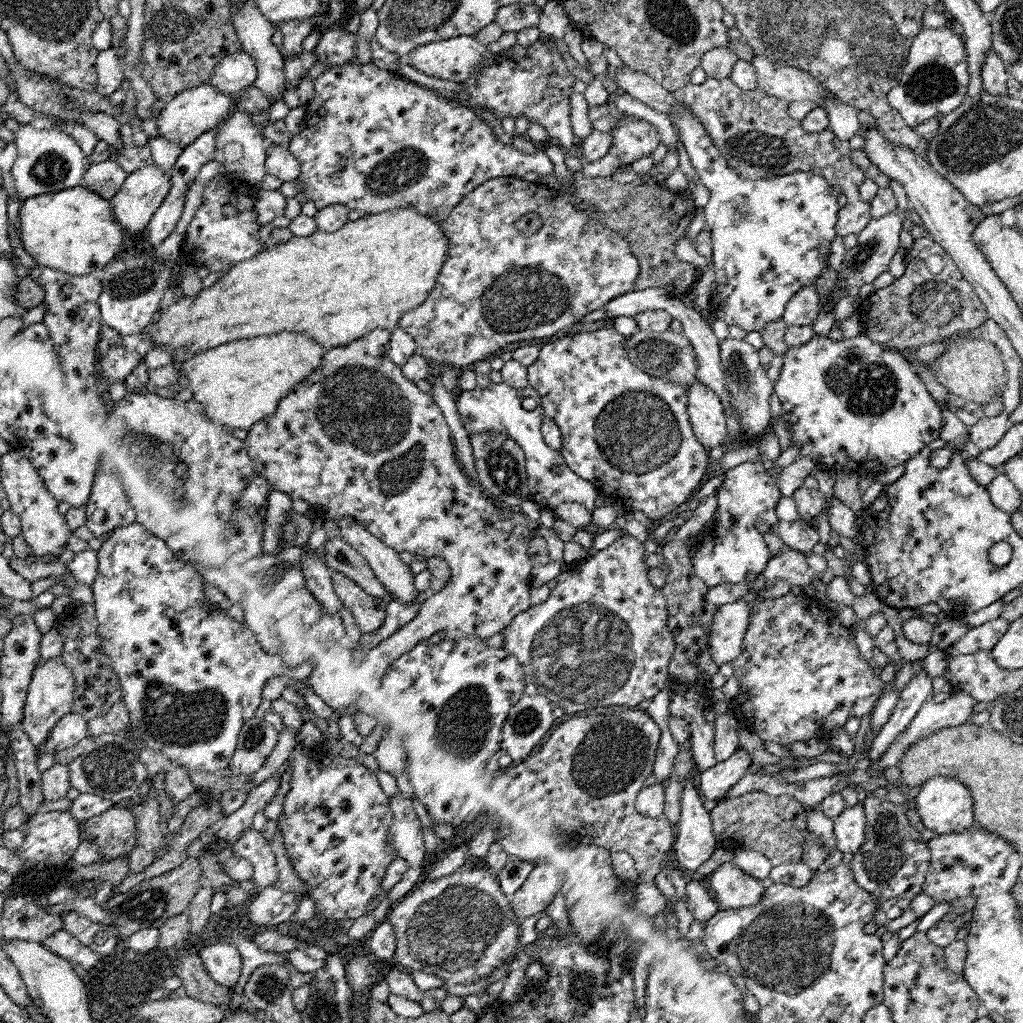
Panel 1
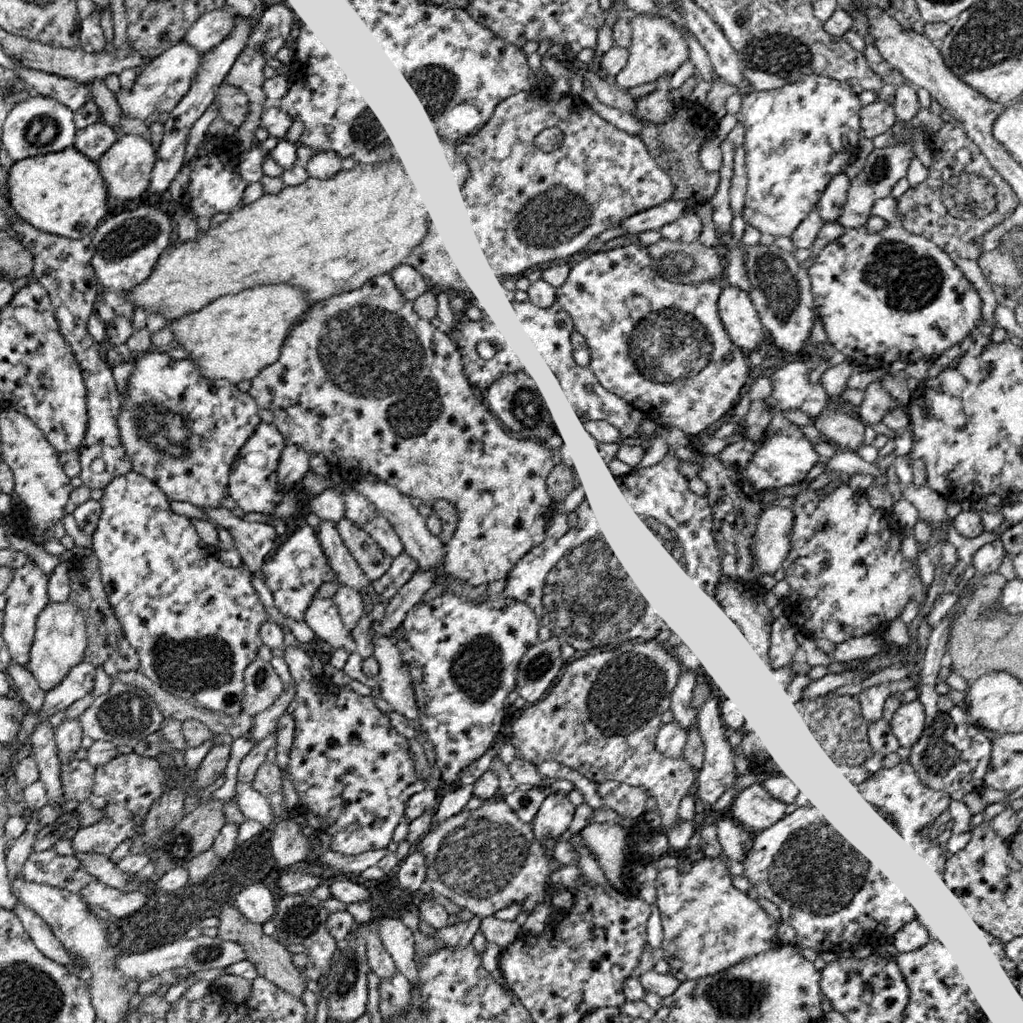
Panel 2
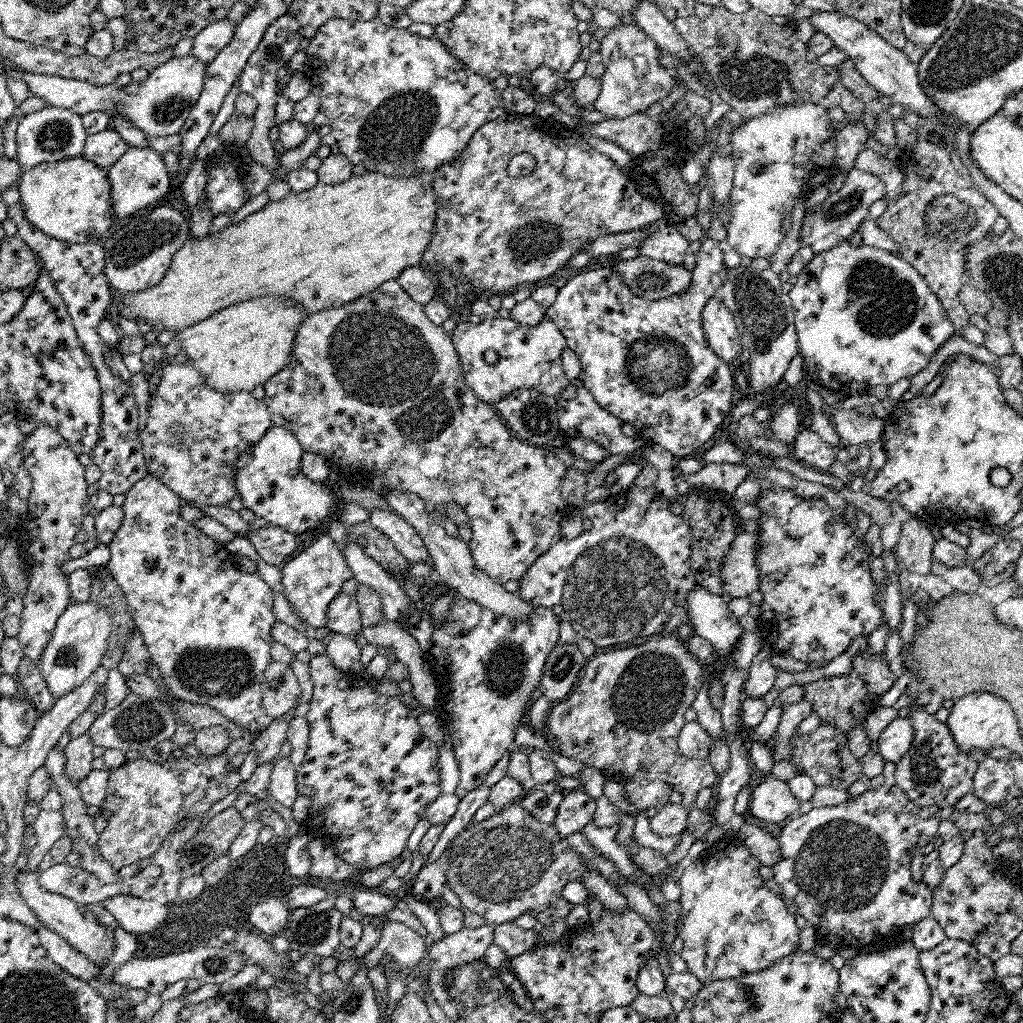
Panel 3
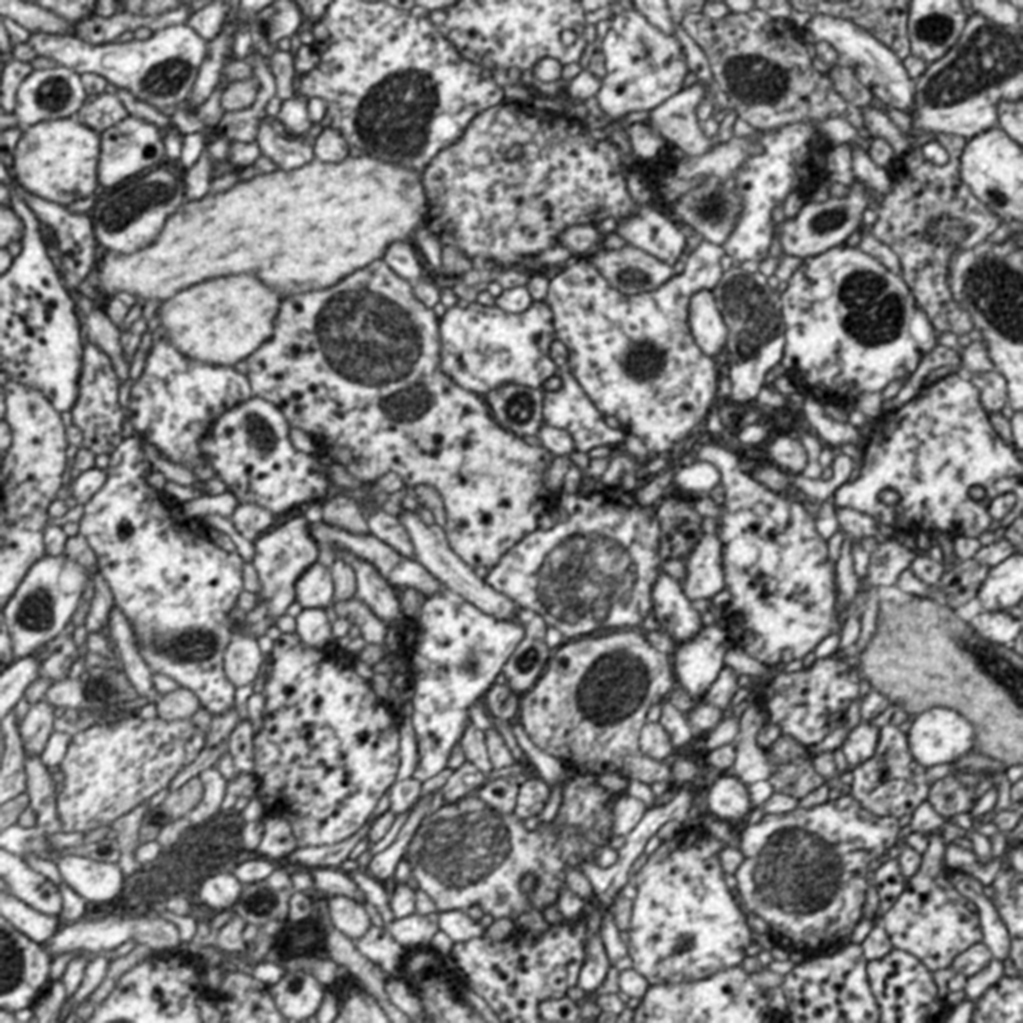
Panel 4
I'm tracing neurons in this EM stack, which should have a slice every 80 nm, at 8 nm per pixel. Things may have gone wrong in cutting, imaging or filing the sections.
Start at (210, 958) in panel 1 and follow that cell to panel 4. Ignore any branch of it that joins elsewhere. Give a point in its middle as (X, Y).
(219, 893)

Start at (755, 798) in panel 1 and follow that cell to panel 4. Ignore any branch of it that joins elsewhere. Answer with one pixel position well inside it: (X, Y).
(795, 777)

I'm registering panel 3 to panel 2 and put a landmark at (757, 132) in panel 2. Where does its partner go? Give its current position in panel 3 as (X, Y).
(735, 153)

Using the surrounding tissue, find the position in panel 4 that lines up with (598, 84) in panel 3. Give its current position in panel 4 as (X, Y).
(599, 76)

